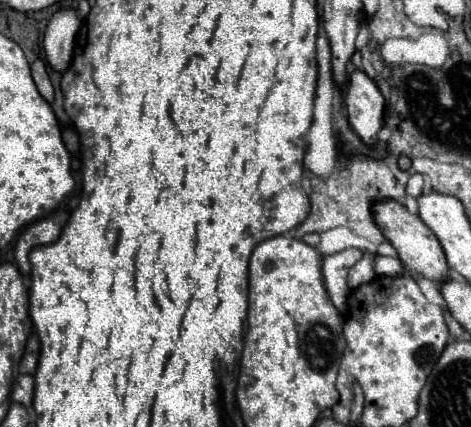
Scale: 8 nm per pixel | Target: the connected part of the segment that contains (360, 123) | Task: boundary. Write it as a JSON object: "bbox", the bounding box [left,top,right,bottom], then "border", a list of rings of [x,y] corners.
{"bbox":[345,70,385,144],"border":[[[355,70],[349,76],[345,86],[345,108],[353,130],[367,144],[373,144],[377,132],[383,128],[385,100],[377,84],[363,70]]]}

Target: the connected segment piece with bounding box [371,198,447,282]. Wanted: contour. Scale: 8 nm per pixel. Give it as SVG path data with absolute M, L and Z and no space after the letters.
M391 198L373 202L371 214L373 214L377 228L397 250L397 256L405 268L409 268L411 272L417 272L429 280L435 280L435 282L443 282L447 278L447 262L445 262L443 248L441 248L437 236L423 224L423 220L417 214L411 214L405 206L401 206L399 202L395 202Z

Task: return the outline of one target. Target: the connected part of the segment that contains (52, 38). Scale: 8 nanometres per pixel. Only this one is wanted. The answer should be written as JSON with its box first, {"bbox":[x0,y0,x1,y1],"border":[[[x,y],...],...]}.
{"bbox":[45,10,81,72],"border":[[[61,10],[53,14],[47,30],[45,30],[45,58],[55,72],[65,72],[71,64],[75,36],[79,32],[81,20],[75,10]]]}

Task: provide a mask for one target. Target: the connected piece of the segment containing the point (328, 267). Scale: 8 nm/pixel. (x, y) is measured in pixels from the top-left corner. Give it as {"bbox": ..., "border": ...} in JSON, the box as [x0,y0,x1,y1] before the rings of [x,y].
{"bbox":[323,248,363,314],"border":[[[347,248],[343,252],[323,258],[323,282],[331,302],[335,304],[335,308],[339,308],[341,314],[347,312],[347,304],[345,304],[349,296],[347,272],[357,260],[361,260],[361,256],[363,256],[363,250]]]}

